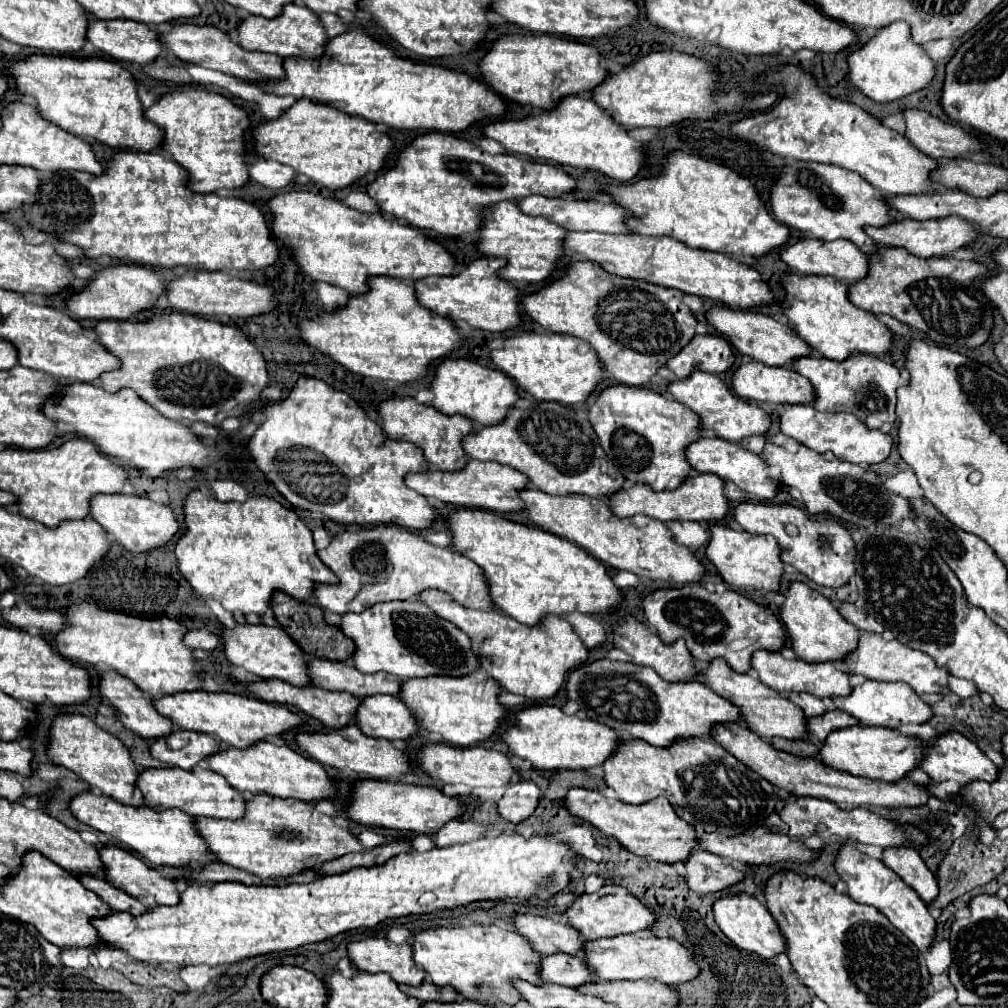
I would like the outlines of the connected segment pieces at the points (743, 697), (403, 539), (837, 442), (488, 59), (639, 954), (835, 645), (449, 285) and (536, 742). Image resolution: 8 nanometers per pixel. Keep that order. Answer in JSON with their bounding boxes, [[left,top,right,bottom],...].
[[702,658,808,740],[314,524,494,612],[780,406,894,464],[480,34,610,110],[584,936,698,984],[782,582,860,664],[416,258,522,332],[500,704,622,770]]

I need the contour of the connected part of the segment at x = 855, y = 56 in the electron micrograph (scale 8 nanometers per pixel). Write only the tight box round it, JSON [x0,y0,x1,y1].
[848,22,936,104]

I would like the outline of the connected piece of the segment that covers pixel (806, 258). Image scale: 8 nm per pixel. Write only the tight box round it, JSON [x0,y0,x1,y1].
[780,238,868,284]

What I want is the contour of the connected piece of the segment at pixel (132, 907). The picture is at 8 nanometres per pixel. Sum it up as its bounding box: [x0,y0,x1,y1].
[80,876,150,916]

